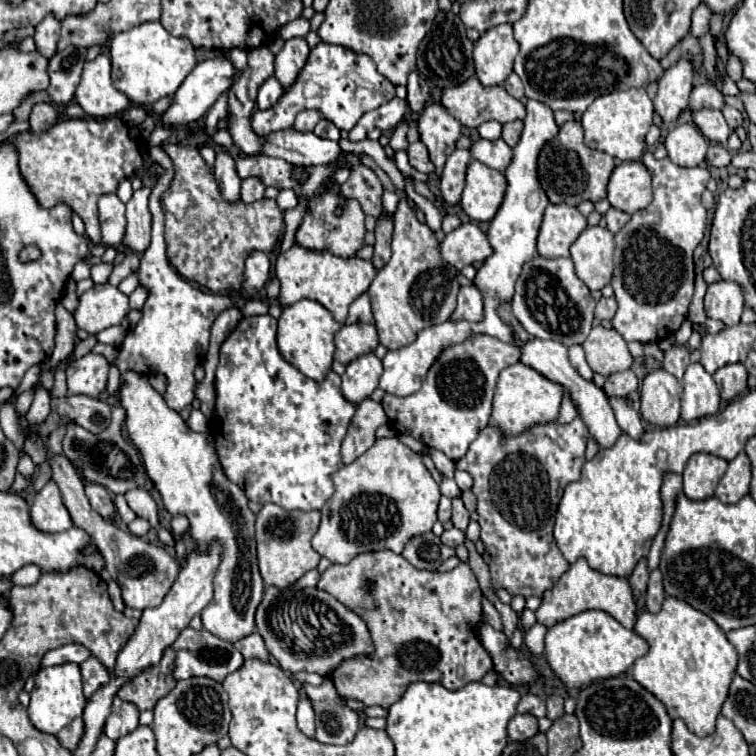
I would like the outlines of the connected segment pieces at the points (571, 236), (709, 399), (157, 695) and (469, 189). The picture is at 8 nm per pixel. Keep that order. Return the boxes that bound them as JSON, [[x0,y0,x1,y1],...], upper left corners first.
[[537,205,587,259],[681,363,719,421],[117,649,175,711],[461,161,505,221]]

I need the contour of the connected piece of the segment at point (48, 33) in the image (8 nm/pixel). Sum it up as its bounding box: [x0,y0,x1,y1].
[35,17,61,59]

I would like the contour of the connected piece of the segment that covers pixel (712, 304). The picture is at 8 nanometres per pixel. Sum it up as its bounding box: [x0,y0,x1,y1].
[705,281,743,325]

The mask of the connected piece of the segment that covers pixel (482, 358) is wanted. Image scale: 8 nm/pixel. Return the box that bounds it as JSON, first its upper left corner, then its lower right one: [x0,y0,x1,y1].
[381,305,531,461]

